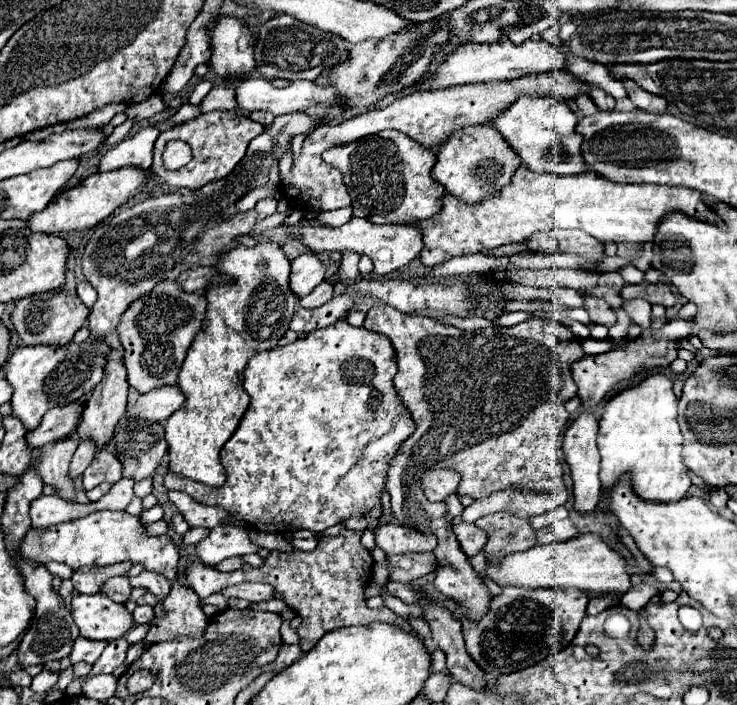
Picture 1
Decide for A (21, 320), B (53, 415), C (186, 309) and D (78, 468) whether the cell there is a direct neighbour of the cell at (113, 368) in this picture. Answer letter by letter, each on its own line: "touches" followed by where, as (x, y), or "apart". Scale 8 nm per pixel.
A: apart
B: touches (81, 414)
C: touches (124, 366)
D: touches (92, 441)

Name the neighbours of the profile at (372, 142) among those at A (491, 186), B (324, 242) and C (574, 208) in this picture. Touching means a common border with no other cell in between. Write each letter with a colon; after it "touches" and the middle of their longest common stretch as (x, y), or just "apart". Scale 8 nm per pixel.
A: touches (435, 179)
B: touches (381, 224)
C: touches (434, 214)

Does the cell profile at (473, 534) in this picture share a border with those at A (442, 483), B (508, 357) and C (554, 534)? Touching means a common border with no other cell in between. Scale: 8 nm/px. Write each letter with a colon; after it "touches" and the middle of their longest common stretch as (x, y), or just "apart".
A: apart
B: touches (459, 543)
C: apart

